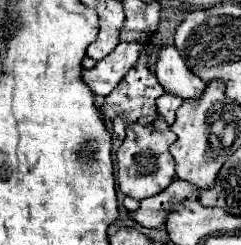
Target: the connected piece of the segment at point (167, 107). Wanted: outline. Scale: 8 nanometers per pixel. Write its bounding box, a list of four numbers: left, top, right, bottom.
[158,94,182,126]

